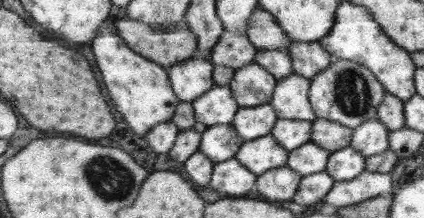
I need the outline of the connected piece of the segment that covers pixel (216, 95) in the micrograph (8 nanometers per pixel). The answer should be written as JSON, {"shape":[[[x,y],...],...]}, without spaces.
{"shape":[[[215,85],[191,103],[195,120],[205,125],[230,125],[240,109],[228,85]]]}

